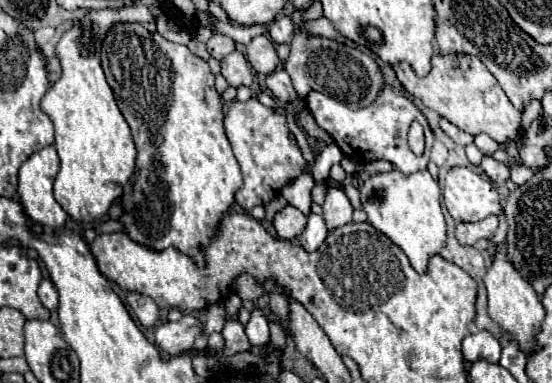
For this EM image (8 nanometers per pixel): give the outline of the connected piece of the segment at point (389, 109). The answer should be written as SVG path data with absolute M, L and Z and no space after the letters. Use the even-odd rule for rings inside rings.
M384 87L372 105L356 109L356 111L348 109L346 105L342 105L340 101L336 101L332 97L326 97L326 95L314 93L314 91L308 93L306 101L308 101L308 109L312 111L316 123L334 137L334 141L344 151L344 155L350 157L352 161L366 163L372 159L386 159L386 161L394 163L402 173L414 173L414 171L426 169L428 159L430 159L430 149L434 145L434 135L430 131L426 117L422 115L422 111L406 95L400 95L400 93L392 91L390 87ZM412 121L418 121L426 133L426 151L420 157L416 157L406 143L408 127Z

